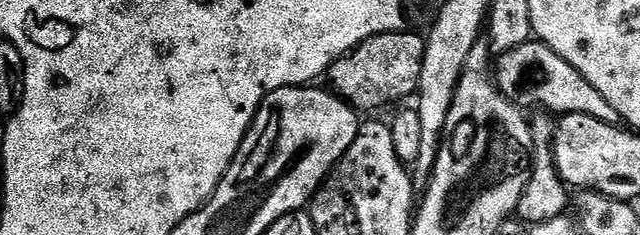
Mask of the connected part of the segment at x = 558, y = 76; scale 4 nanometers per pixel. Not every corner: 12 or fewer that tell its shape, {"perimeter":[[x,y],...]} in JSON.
{"perimeter":[[539,41],[494,63],[521,109],[621,122],[570,61]]}

